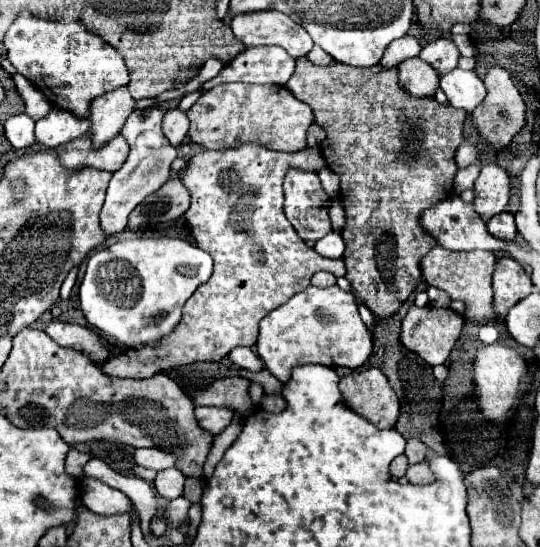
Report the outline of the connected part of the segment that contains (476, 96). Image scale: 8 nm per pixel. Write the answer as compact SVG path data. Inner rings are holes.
M460 67L440 75L440 89L446 93L450 105L468 113L486 97L486 89L480 77L474 71L464 71Z

